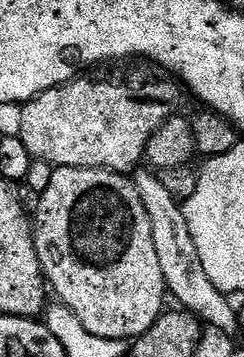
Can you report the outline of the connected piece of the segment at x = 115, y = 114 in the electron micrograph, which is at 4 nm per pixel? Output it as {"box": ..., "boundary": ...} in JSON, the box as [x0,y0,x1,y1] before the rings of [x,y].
{"box":[19,62,181,174],"boundary":[[[147,62],[116,68],[119,68],[116,72],[107,72],[92,80],[76,78],[59,88],[50,88],[23,105],[19,137],[32,158],[49,162],[55,168],[107,168],[124,174],[136,171],[138,160],[142,161],[147,155],[149,138],[157,134],[166,120],[176,115],[181,88],[174,79],[160,74]]]}

